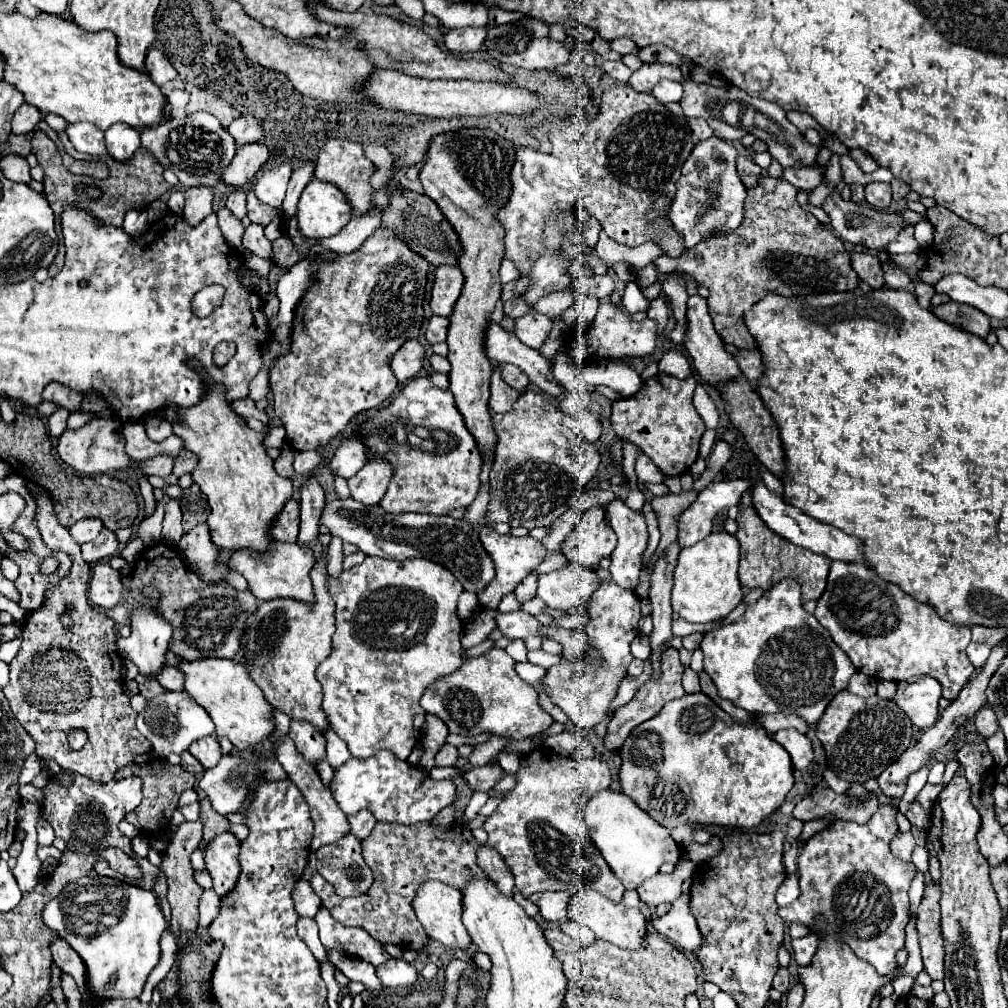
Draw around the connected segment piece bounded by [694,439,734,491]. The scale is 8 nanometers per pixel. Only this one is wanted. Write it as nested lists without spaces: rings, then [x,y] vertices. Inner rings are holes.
[[[720,439],[720,441],[714,445],[712,455],[708,457],[708,467],[706,467],[706,471],[704,471],[704,473],[700,475],[700,479],[694,483],[694,489],[702,491],[710,481],[714,481],[714,479],[718,477],[718,471],[722,471],[722,467],[730,461],[732,455],[734,455],[734,447],[732,447],[728,441]]]

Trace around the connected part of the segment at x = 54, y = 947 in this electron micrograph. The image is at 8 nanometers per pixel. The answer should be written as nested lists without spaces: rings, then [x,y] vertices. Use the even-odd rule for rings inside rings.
[[[56,939],[52,941],[50,945],[50,951],[52,951],[52,959],[54,963],[68,975],[74,977],[80,993],[82,993],[82,1001],[86,1001],[86,965],[82,965],[82,957],[78,957],[78,953],[74,953],[74,949],[70,949],[70,945],[66,945],[66,941],[62,939]]]

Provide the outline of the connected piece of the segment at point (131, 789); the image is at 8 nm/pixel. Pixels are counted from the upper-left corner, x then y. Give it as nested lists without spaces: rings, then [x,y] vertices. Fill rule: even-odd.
[[[76,773],[70,775],[70,785],[64,785],[58,777],[46,783],[44,799],[40,803],[40,815],[52,825],[56,837],[62,837],[66,841],[66,849],[74,849],[76,853],[100,855],[108,847],[120,847],[130,857],[136,857],[130,847],[130,839],[118,831],[118,823],[140,805],[142,779],[126,777],[120,781],[112,779],[108,783],[98,783]]]

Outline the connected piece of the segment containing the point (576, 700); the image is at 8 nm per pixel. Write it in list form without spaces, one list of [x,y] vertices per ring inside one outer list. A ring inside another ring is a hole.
[[[602,581],[590,597],[586,609],[590,613],[590,621],[584,627],[580,627],[580,631],[588,635],[588,645],[602,651],[604,667],[598,669],[590,665],[586,655],[582,659],[562,657],[562,661],[550,667],[544,677],[546,693],[550,695],[552,703],[558,705],[578,729],[594,729],[608,717],[610,703],[616,697],[622,677],[626,675],[626,667],[634,659],[630,653],[630,643],[638,635],[638,621],[642,617],[640,599],[636,597],[636,593],[614,585],[614,581]]]

